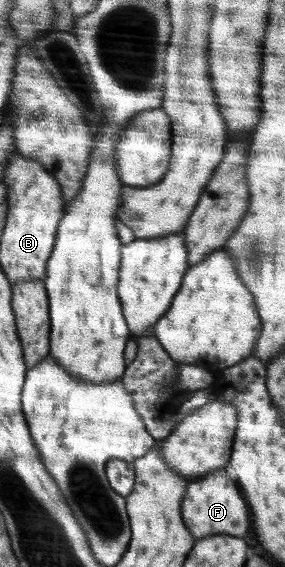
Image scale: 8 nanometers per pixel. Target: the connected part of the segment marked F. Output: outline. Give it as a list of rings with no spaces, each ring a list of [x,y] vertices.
[[[227,468],[214,470],[190,482],[190,499],[186,499],[186,523],[194,527],[194,535],[200,538],[218,534],[248,536],[250,509],[242,499],[236,476]]]

